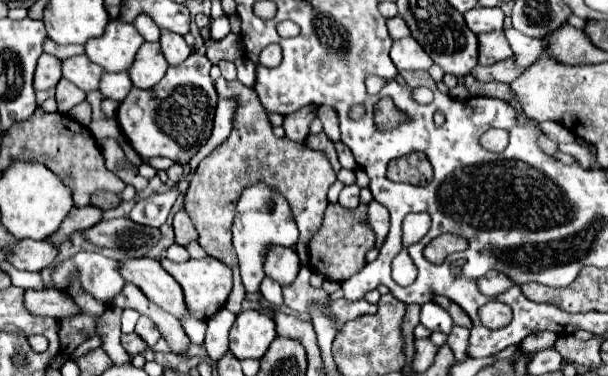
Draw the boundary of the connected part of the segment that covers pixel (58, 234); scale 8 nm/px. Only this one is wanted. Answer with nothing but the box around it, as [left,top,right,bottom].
[47,206,101,244]

